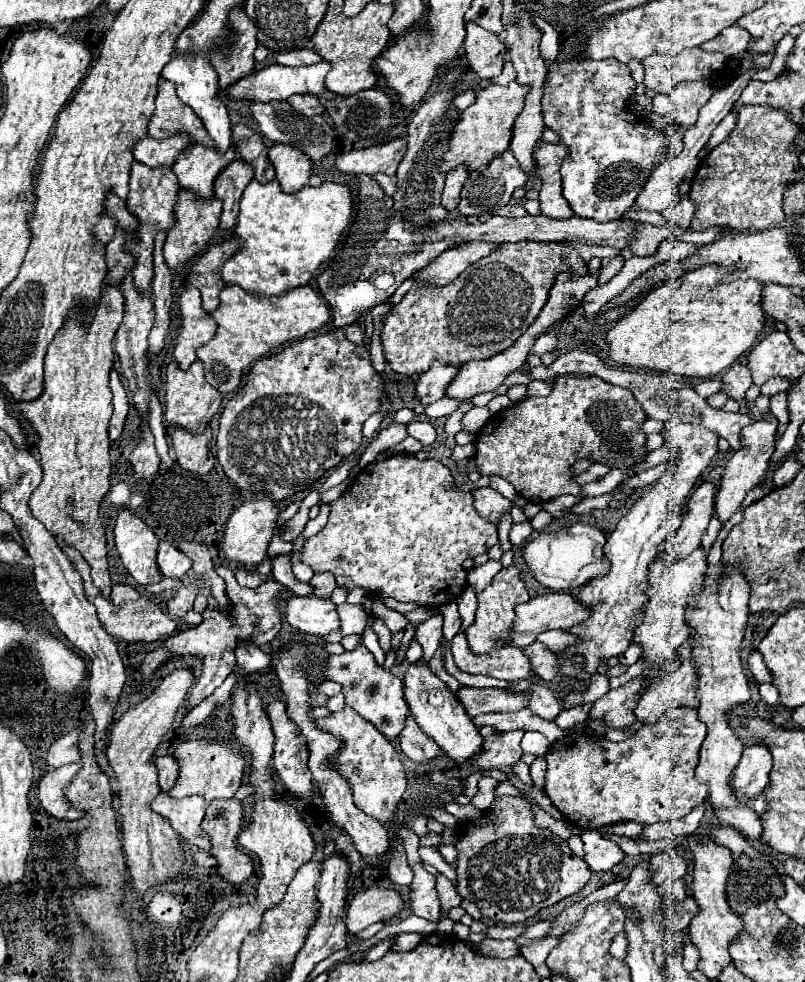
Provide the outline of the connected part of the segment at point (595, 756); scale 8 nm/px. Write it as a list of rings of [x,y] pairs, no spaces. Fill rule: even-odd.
[[[677,707],[665,711],[653,727],[637,729],[625,743],[613,743],[607,737],[587,735],[583,731],[569,731],[563,739],[555,741],[545,755],[547,775],[545,775],[545,795],[551,803],[569,819],[571,825],[577,823],[581,829],[601,829],[621,821],[639,821],[645,825],[657,821],[677,821],[683,819],[695,805],[705,801],[705,785],[695,779],[695,767],[699,763],[699,749],[705,741],[707,729],[699,721],[697,709]]]

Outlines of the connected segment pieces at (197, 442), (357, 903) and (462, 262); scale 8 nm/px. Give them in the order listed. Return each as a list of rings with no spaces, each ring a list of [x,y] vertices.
[[[177,427],[171,435],[177,463],[191,473],[199,473],[199,475],[209,473],[215,463],[215,457],[209,451],[209,441],[211,441],[211,431],[193,435]]]
[[[393,887],[367,889],[353,897],[353,903],[349,905],[347,929],[349,933],[359,933],[377,921],[385,921],[399,915],[401,911],[403,911],[403,897]]]
[[[485,241],[461,243],[459,247],[443,251],[437,259],[433,259],[425,269],[421,269],[417,273],[417,279],[445,285],[451,279],[455,279],[461,271],[465,271],[471,263],[479,261],[485,255],[491,255],[497,245],[499,243],[485,243]]]

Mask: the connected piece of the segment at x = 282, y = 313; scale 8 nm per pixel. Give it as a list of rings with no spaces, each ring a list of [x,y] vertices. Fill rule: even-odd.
[[[227,285],[221,291],[221,305],[213,313],[217,321],[215,337],[197,349],[197,357],[205,363],[205,379],[221,393],[239,389],[239,381],[257,359],[269,355],[269,351],[305,337],[311,331],[319,331],[329,323],[329,307],[323,297],[309,285],[291,289],[279,297],[253,297],[239,285]]]

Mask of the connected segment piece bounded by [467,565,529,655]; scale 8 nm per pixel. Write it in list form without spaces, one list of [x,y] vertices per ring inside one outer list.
[[[511,565],[509,569],[501,569],[491,585],[487,589],[483,589],[481,593],[477,593],[477,615],[475,615],[475,623],[471,627],[467,627],[467,639],[469,639],[469,647],[475,655],[487,655],[493,653],[497,649],[503,649],[507,645],[507,641],[511,639],[511,627],[515,623],[515,605],[529,601],[529,593],[523,585],[523,581],[519,579],[519,571]]]

